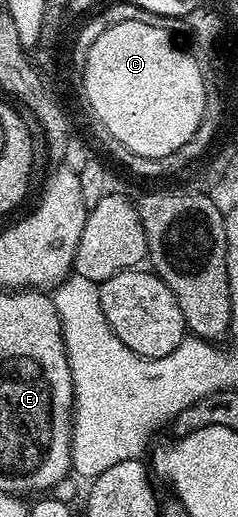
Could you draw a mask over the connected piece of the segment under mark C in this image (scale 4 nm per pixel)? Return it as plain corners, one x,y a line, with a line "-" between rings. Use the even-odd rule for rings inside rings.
121,21
121,25
113,25
93,41
87,55
87,63
84,64
81,74
81,91
87,94
87,99
91,102
91,111
103,122
102,130
112,135
121,145
129,149
133,154
150,159
163,159
167,154
179,151
201,125
202,113
205,111
205,85
202,83
201,63
195,58
190,50
182,51
174,43
172,32
165,29
157,29
153,25
141,25
141,21

